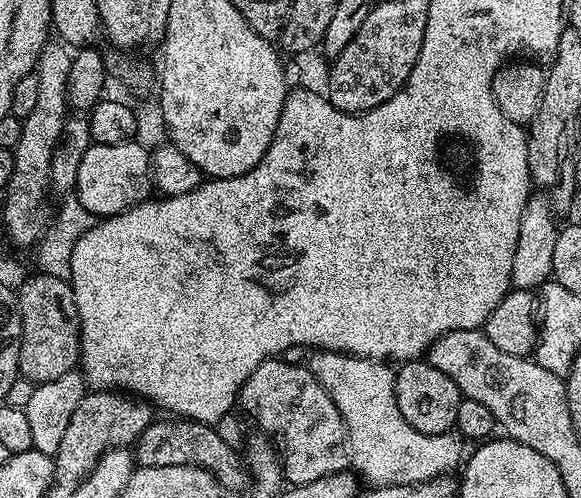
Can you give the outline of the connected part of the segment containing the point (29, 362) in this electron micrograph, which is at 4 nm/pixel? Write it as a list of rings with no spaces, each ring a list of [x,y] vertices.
[[[36,272],[17,289],[21,315],[19,377],[32,386],[44,385],[72,372],[79,363],[79,316],[71,282]]]

